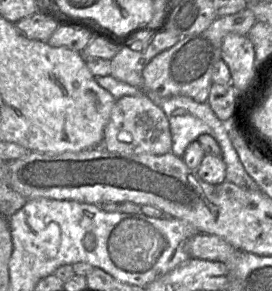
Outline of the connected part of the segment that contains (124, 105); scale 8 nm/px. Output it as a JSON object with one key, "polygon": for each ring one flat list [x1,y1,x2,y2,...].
{"polygon":[[146,93,141,96,123,96,117,99,113,106,105,128,102,147,109,152,132,155,169,153,172,150,169,120,164,111]]}

